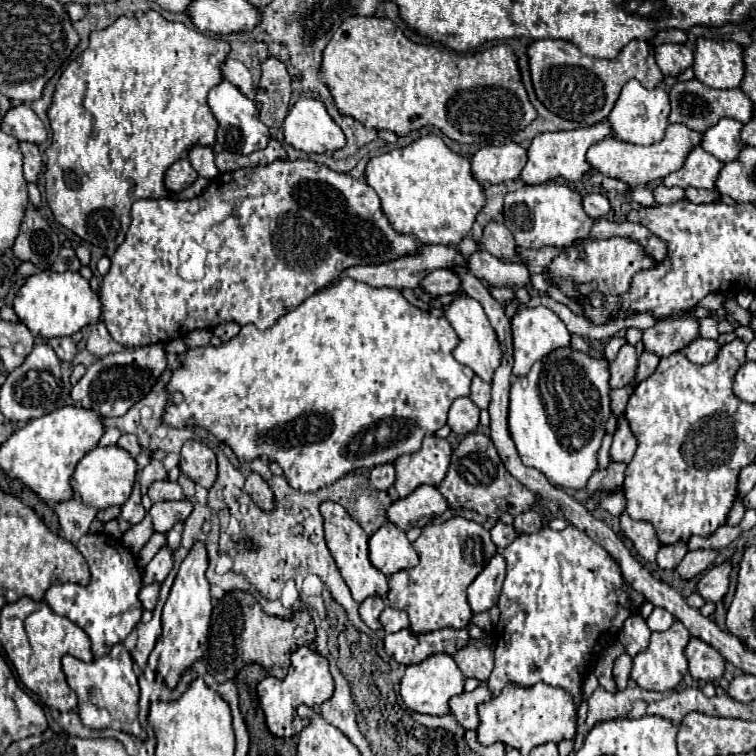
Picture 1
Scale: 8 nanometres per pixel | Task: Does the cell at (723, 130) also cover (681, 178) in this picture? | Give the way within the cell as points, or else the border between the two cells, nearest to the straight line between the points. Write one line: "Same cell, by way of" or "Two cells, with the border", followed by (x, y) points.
Two cells, with the border (700, 144), (702, 149), (714, 155), (723, 164)

